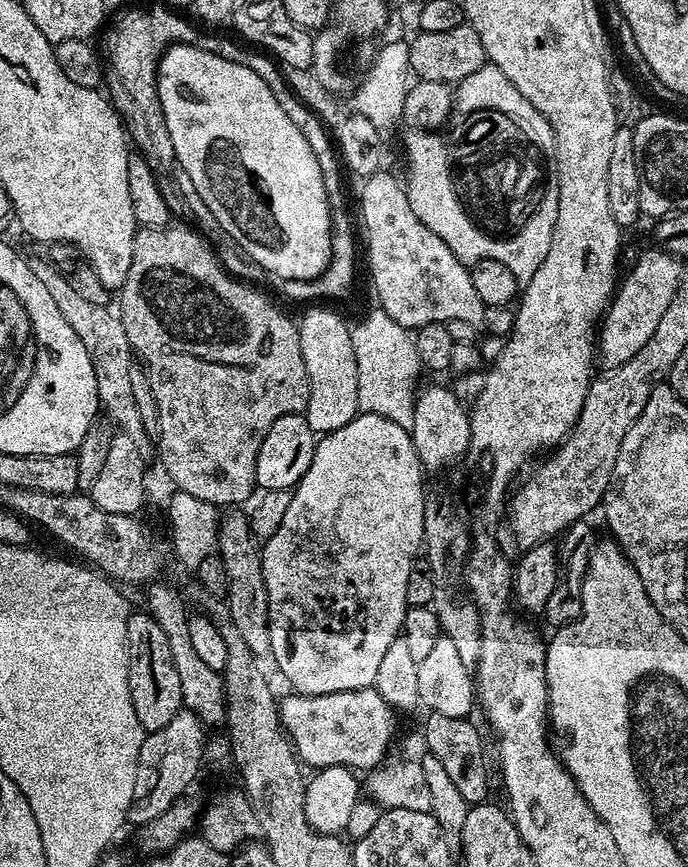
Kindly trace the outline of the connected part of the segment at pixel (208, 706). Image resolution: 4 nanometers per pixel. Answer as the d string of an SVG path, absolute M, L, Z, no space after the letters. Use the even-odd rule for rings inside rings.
M152 582L147 585L148 605L146 605L146 611L154 618L154 622L158 622L162 634L166 634L166 643L170 646L170 658L174 662L174 670L178 670L180 698L183 707L187 711L193 712L206 726L223 725L226 713L224 711L224 682L221 673L210 670L210 666L206 666L206 662L202 662L202 658L198 658L198 654L194 654L194 646L190 646L188 641L190 609L184 605L179 594L170 585L160 583Z

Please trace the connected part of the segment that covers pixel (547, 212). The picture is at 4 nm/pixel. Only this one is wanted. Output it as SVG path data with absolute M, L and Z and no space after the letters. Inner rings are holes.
M491 62L455 85L454 108L457 113L470 115L465 118L457 140L443 144L435 131L407 133L404 152L408 155L406 191L410 210L450 246L459 260L497 260L510 269L518 282L527 282L534 278L534 270L542 266L542 258L550 250L550 238L558 218L554 130L539 110L518 94L510 78ZM490 106L500 106L492 114L496 120L504 120L505 128L496 124L496 132L488 136L488 144L494 149L492 156L496 156L496 160L488 160L492 168L488 172L476 172L480 168L481 151L472 152L472 134L478 121L474 114L490 113Z

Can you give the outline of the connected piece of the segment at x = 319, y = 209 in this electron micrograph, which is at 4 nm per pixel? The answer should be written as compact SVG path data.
M187 42L172 44L165 50L156 71L156 85L158 86L158 102L166 118L166 130L170 130L175 163L180 163L179 171L188 176L190 182L194 182L194 190L198 190L202 202L208 207L210 213L214 214L214 218L218 220L218 226L228 236L229 241L243 252L253 265L256 263L258 267L265 268L276 280L317 280L327 270L332 257L332 208L328 204L326 182L322 178L318 158L314 158L314 150L310 150L310 142L306 142L302 130L294 126L294 122L290 122L286 110L278 106L278 98L270 94L270 86L266 86L266 82L262 82L262 78L258 78L254 70L238 63L237 60L218 58L218 54L210 54L199 48L197 44Z

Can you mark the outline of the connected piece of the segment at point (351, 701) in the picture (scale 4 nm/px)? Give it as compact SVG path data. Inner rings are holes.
M375 687L321 696L291 695L279 701L280 727L284 729L297 757L307 767L309 764L309 769L342 766L371 770L385 763L387 756L384 755L396 736L398 712L387 704Z

